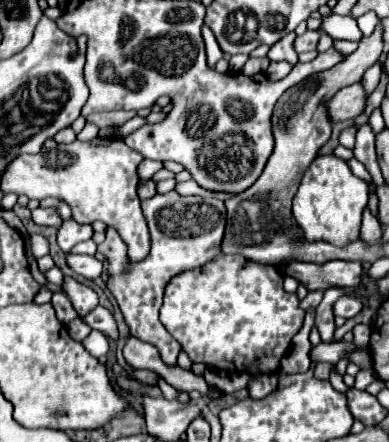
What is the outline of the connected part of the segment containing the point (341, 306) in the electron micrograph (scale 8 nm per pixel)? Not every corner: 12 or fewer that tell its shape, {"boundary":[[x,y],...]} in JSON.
{"boundary":[[354,297],[338,299],[332,305],[336,317],[350,319],[362,309]]}

